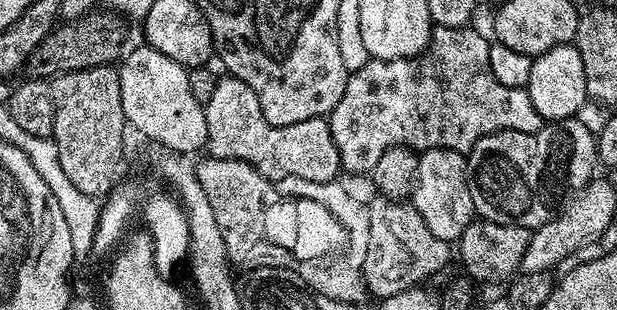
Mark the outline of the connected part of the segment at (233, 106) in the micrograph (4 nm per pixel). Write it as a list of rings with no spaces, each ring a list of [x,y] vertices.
[[[222,75],[215,86],[215,94],[211,94],[211,102],[203,107],[207,118],[205,148],[208,155],[247,162],[274,182],[288,176],[308,178],[311,182],[336,181],[337,172],[342,171],[328,119],[311,118],[307,122],[295,122],[295,126],[271,126],[271,122],[263,118],[255,90],[239,78]]]

